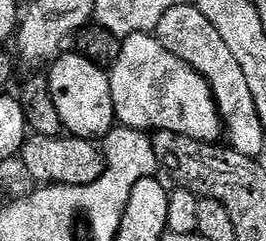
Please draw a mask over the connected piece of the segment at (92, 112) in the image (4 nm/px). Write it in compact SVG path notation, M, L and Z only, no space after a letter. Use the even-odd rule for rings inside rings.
M78 53L60 54L50 64L47 80L63 126L75 138L99 141L102 135L110 133L111 126L116 126L111 77L104 68Z

